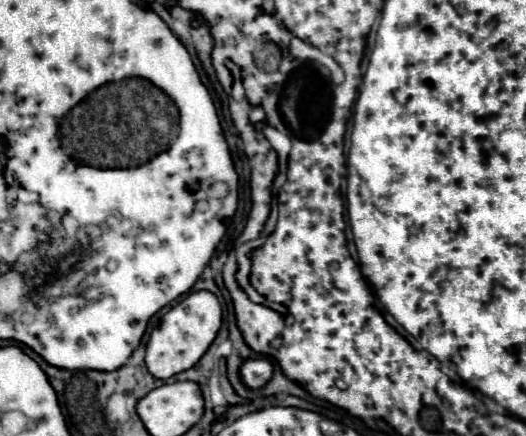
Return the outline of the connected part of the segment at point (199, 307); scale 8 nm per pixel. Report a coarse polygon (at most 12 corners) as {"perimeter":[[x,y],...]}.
{"perimeter":[[211,291],[189,293],[153,329],[157,379],[191,369],[223,321]]}

